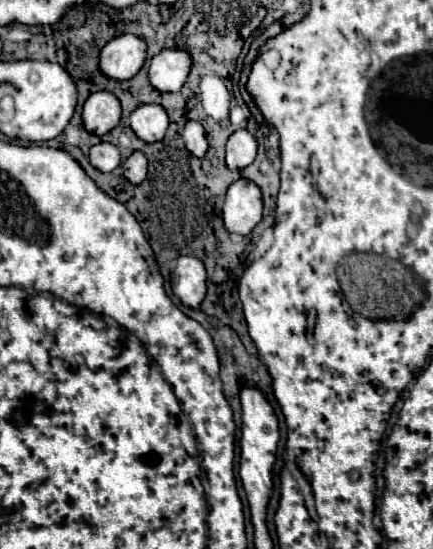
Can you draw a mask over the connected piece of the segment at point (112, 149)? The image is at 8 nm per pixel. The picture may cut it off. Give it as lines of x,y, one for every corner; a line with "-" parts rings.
103,141
91,147
89,159
91,159
91,165
93,165
95,169
103,171
103,173
113,171
113,169
119,165
119,161
121,161
119,149
117,149
113,143
103,143

